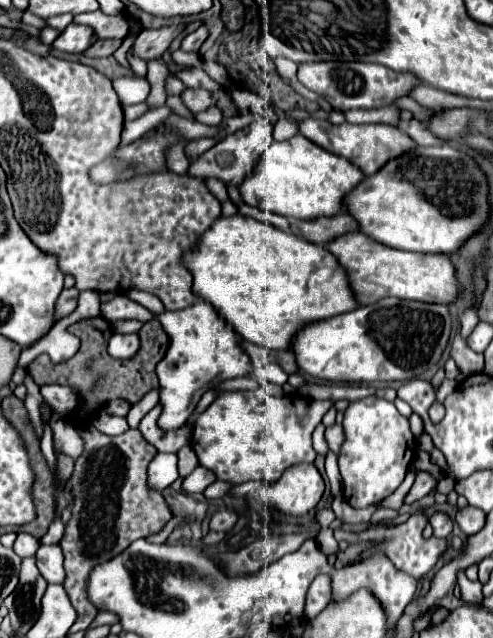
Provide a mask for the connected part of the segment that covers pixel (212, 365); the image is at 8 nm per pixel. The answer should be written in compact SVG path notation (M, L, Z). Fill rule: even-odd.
M120 294L114 300L102 304L102 316L106 316L110 322L116 320L148 322L154 318L162 324L162 328L170 336L170 348L164 360L156 366L156 374L160 378L160 404L164 406L164 412L158 420L158 426L162 426L162 430L176 430L182 424L186 424L196 404L200 402L202 394L212 388L212 382L216 378L220 380L240 378L252 372L250 358L244 354L244 350L240 350L236 332L228 328L228 324L222 318L218 318L216 310L204 300L194 302L194 306L188 306L186 310L152 314L142 304L132 302L124 294Z

